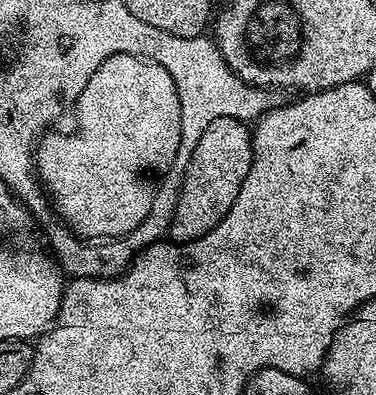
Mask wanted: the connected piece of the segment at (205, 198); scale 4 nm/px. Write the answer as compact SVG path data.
M232 117L213 119L213 123L205 127L205 135L197 139L197 147L185 171L181 199L177 199L177 211L171 224L170 240L176 243L192 241L225 219L229 207L233 207L233 199L237 199L237 191L241 191L241 183L245 183L245 175L249 175L251 135L252 130L244 122Z

